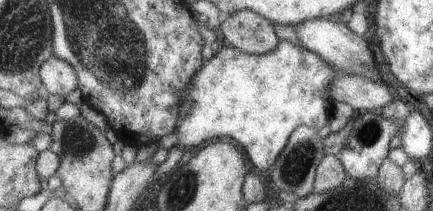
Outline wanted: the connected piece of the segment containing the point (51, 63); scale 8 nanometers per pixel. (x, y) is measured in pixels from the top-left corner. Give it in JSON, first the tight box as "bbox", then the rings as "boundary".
{"bbox":[39,55,77,96],"boundary":[[[52,55],[39,66],[39,78],[46,94],[67,96],[77,86],[75,70],[65,60]]]}

